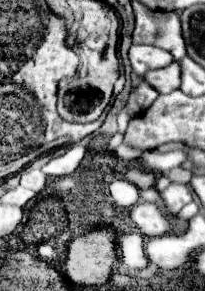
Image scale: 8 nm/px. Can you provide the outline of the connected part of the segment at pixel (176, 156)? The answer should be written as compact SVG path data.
M154 149L154 151L144 151L144 155L140 157L140 163L142 163L144 169L160 171L164 175L170 169L180 167L184 161L186 161L186 151L182 151L182 149L176 149L176 151L170 151L170 153L158 153Z

